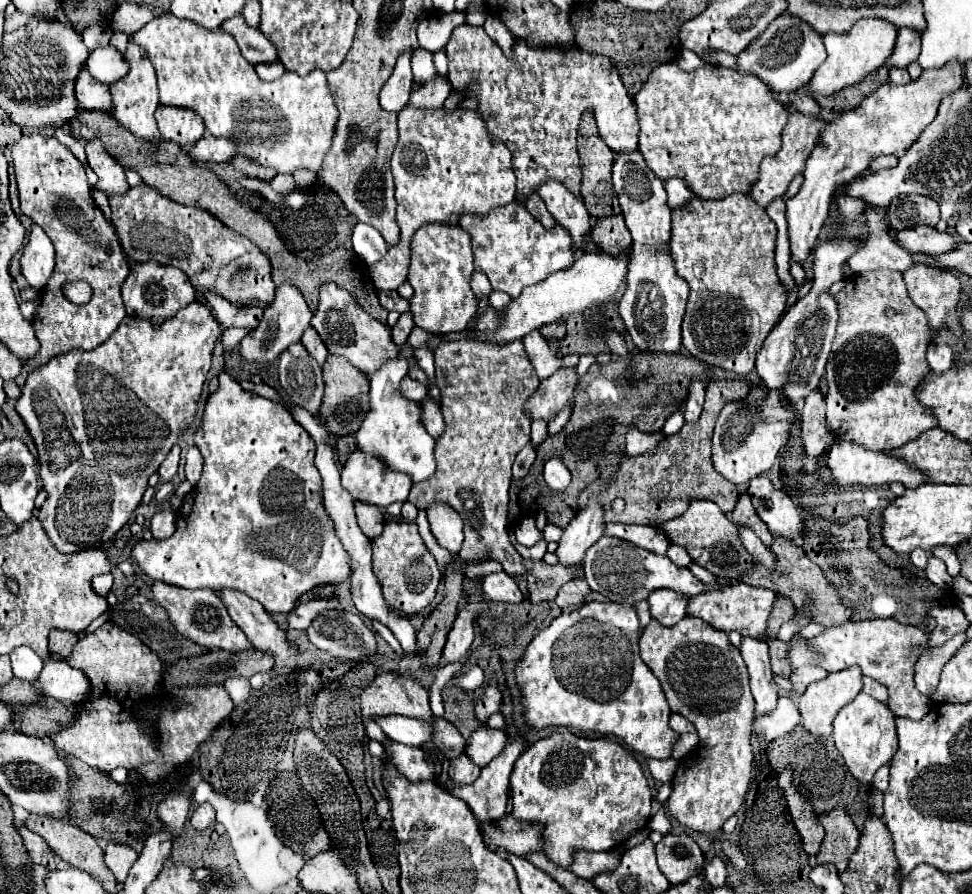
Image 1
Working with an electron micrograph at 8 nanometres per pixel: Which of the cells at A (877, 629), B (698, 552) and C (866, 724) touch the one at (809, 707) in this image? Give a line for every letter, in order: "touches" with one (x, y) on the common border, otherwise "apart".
A: touches (849, 666)
B: apart
C: touches (840, 709)

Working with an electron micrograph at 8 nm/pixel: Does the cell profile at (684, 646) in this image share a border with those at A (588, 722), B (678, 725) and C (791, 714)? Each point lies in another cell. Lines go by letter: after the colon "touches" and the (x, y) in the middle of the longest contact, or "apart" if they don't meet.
A: touches (654, 675)
B: touches (686, 718)
C: touches (752, 735)

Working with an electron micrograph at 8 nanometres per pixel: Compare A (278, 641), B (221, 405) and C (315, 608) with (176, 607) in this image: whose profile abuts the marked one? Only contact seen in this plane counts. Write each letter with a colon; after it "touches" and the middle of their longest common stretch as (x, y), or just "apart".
A: touches (233, 620)
B: touches (182, 586)
C: apart

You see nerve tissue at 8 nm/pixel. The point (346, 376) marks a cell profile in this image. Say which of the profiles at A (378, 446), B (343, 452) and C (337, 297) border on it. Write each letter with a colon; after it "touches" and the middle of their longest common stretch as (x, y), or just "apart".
A: touches (368, 406)
B: touches (345, 434)
C: touches (350, 362)

